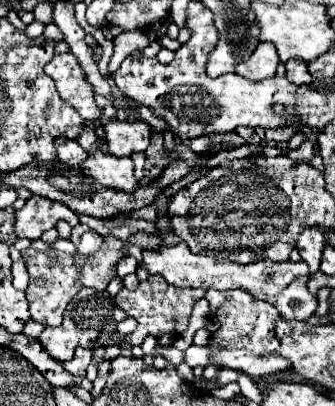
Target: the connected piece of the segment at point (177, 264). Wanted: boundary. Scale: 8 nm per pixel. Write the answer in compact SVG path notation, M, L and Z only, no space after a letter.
M178 243L172 247L160 247L158 251L144 249L138 269L146 269L152 275L158 273L168 283L178 285L178 287L202 287L202 289L220 289L220 291L244 289L252 297L272 303L278 309L278 313L288 321L290 319L298 319L298 321L308 319L310 315L314 315L316 305L318 305L318 301L308 293L308 287L306 287L310 277L308 277L308 265L304 265L304 261L274 263L274 261L264 259L264 261L256 261L250 265L238 265L228 259L194 255L194 253L190 253L188 245Z

